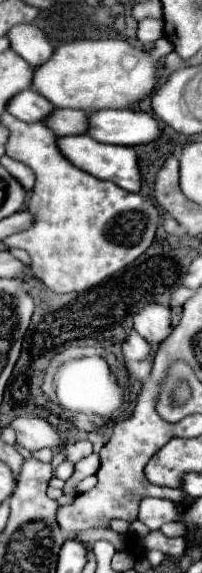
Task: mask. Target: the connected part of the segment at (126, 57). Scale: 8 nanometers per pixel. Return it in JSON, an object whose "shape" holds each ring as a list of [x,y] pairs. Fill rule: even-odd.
{"shape":[[[73,39],[61,43],[47,63],[33,69],[31,87],[43,93],[55,107],[71,109],[123,109],[141,101],[157,86],[159,59],[173,51],[167,39],[159,39],[151,53],[131,47],[123,39]]]}

